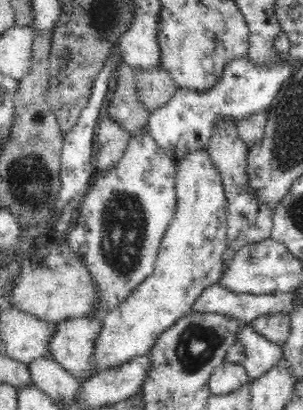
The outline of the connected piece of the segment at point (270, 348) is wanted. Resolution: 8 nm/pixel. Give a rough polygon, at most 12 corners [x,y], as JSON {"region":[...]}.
{"region":[[250,323],[238,330],[242,364],[252,380],[284,358]]}

